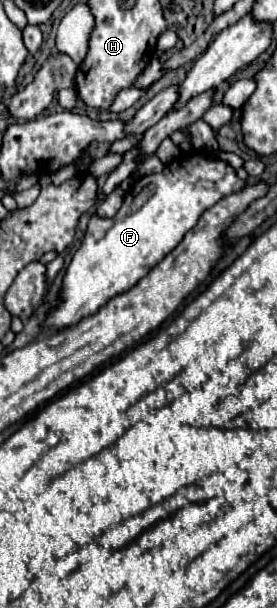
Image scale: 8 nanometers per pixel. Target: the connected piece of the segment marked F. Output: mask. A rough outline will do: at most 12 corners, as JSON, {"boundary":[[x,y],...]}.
{"boundary":[[200,153],[92,215],[42,331],[126,293],[242,187]]}

